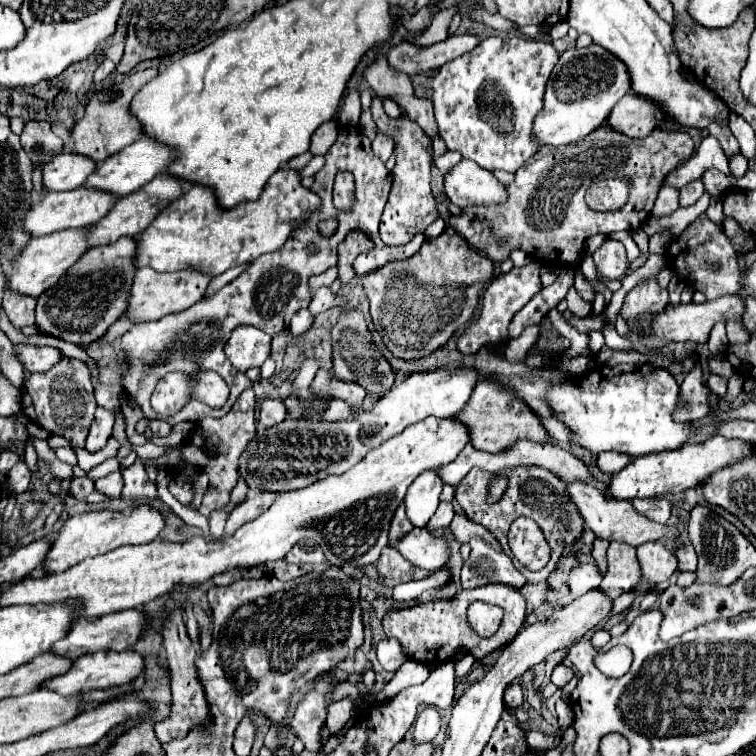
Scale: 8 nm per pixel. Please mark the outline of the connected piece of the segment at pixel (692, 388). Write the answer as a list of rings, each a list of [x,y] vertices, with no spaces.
[[[696,364],[691,372],[685,374],[685,380],[681,384],[681,392],[685,392],[685,398],[689,400],[689,412],[677,412],[677,420],[699,420],[711,412],[711,390],[709,386],[702,382],[702,367]]]

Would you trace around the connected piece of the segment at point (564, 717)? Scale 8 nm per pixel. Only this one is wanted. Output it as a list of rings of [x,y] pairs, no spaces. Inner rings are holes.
[[[557,700],[557,720],[559,720],[559,734],[573,722],[573,712],[567,700]]]

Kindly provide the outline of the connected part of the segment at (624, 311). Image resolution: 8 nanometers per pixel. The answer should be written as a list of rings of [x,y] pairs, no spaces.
[[[651,278],[627,294],[621,308],[621,316],[625,322],[635,322],[639,318],[663,312],[667,304],[669,304],[669,294],[657,286],[655,278]]]

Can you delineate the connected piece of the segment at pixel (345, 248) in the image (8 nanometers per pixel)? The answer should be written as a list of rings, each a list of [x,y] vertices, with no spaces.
[[[351,230],[345,240],[339,244],[339,280],[341,284],[349,284],[353,278],[353,260],[361,252],[373,248],[373,240],[363,230]]]

